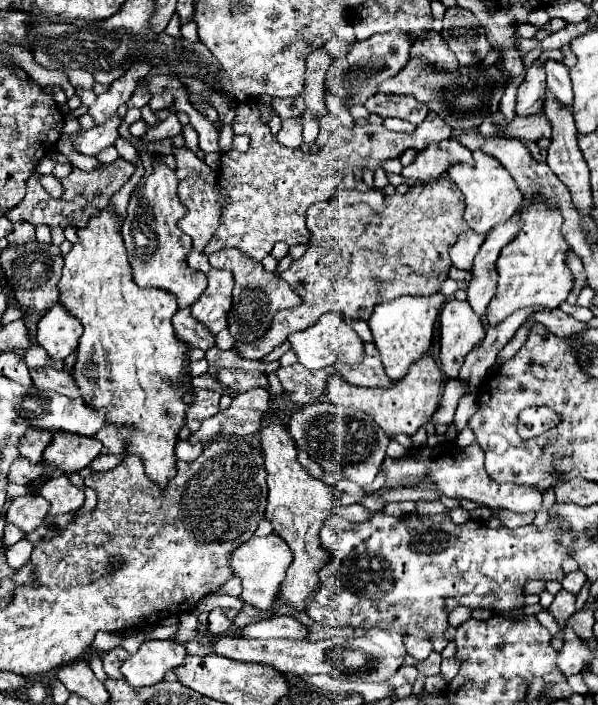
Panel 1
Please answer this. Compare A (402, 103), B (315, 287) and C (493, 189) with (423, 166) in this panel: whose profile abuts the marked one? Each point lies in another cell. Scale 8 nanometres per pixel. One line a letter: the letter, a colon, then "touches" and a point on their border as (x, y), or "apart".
A: apart
B: touches (431, 180)
C: touches (462, 161)

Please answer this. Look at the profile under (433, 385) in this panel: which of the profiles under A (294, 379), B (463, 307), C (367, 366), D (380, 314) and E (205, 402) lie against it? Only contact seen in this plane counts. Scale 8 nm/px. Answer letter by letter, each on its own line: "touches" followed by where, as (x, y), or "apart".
A: touches (326, 383)
B: touches (441, 369)
C: touches (363, 386)
D: touches (410, 365)
E: apart

